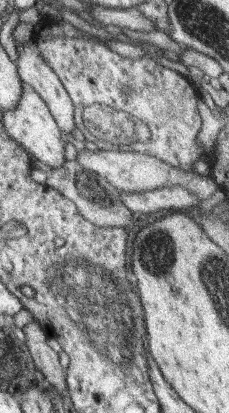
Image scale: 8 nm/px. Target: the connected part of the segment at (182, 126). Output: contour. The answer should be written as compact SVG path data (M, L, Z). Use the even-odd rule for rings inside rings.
M33 35L36 50L44 58L54 74L60 78L64 88L72 99L75 110L75 125L86 140L99 144L100 140L112 143L120 148L139 148L146 155L174 166L184 172L195 172L194 164L204 154L202 144L198 144L198 132L202 128L202 118L198 112L198 94L184 75L175 70L163 67L149 56L127 58L113 52L105 43L96 37Z

